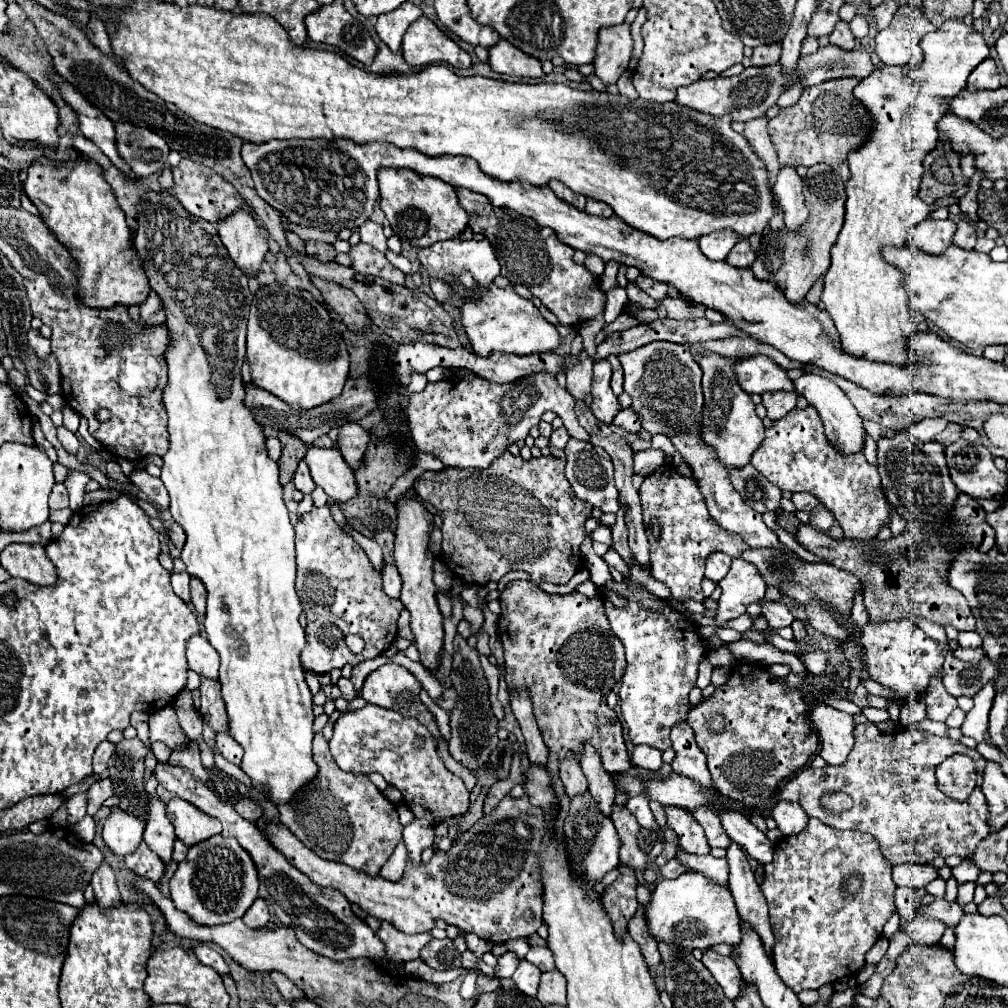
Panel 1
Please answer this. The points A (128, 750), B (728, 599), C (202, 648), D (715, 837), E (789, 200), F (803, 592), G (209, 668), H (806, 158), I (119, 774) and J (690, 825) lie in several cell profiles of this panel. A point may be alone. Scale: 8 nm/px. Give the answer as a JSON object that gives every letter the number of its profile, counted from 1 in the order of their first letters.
{"A":1,"B":2,"C":3,"D":4,"E":5,"F":6,"G":3,"H":7,"I":1,"J":8}

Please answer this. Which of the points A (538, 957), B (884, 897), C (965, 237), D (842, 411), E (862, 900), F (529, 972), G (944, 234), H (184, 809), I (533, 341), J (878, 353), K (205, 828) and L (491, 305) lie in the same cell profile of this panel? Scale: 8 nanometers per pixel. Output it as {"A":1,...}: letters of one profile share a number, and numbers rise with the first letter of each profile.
{"A":1,"B":2,"C":3,"D":4,"E":2,"F":5,"G":6,"H":7,"I":8,"J":9,"K":7,"L":8}

